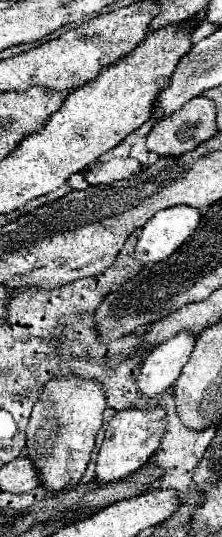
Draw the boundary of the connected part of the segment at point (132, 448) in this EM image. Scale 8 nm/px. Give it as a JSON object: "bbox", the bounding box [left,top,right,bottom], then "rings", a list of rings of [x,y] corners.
{"bbox":[97,406,167,484],"rings":[[[163,406],[155,408],[127,408],[123,412],[117,412],[105,430],[103,446],[97,454],[97,480],[101,484],[117,482],[131,472],[139,470],[159,448],[163,434],[167,432],[167,410]]]}

